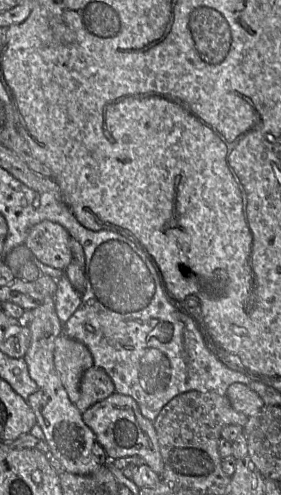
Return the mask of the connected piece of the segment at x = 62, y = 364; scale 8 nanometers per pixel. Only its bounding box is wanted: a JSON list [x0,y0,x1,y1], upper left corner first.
[54,332,94,404]

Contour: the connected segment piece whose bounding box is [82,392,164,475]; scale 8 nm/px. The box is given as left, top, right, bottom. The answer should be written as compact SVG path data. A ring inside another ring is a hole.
M114 392L83 412L82 419L95 433L96 442L104 448L109 460L137 455L155 473L162 474L164 464L154 424L141 414L132 397Z

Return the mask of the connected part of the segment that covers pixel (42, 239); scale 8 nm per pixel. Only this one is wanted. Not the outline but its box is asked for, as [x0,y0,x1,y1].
[24,220,73,270]

